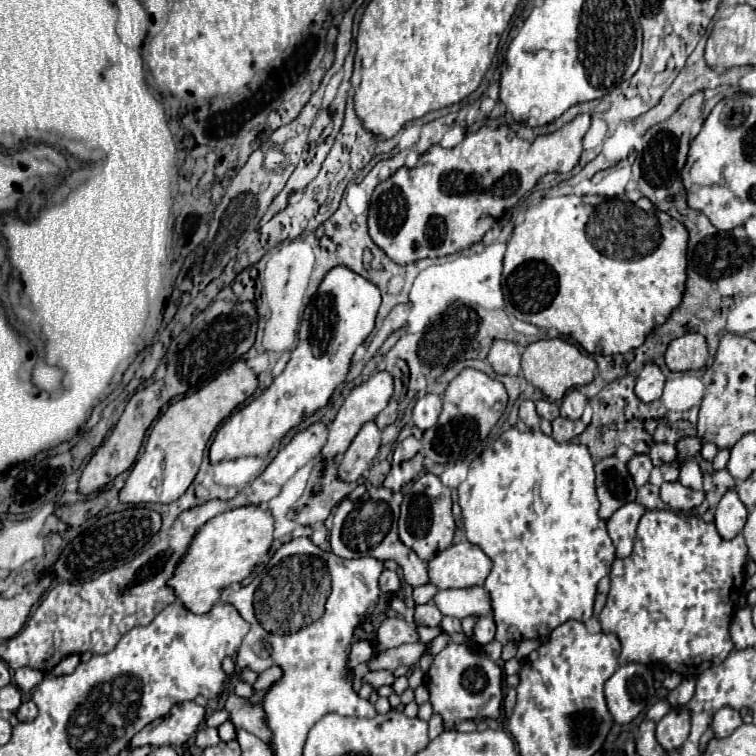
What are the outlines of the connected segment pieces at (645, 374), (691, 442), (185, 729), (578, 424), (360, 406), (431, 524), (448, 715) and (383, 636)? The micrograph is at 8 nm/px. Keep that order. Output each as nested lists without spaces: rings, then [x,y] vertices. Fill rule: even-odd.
[[[650,363],[642,369],[642,373],[638,375],[636,379],[636,397],[642,401],[642,403],[652,403],[656,399],[660,399],[660,393],[662,393],[662,387],[664,387],[664,375],[660,371],[658,365]]]
[[[688,437],[688,439],[680,441],[680,443],[676,443],[676,449],[678,449],[680,459],[686,459],[686,457],[696,455],[696,453],[702,449],[702,443],[700,443],[700,439],[696,439],[696,437],[692,437],[692,439]]]
[[[194,701],[178,703],[170,709],[166,717],[160,717],[148,723],[140,733],[136,733],[128,747],[136,749],[142,745],[162,747],[162,745],[184,745],[198,729],[206,717],[206,707],[196,705]]]
[[[558,417],[552,421],[552,437],[556,441],[570,441],[574,439],[576,435],[580,435],[584,431],[584,423],[582,421],[570,421],[570,419],[564,419],[564,417]]]
[[[378,371],[368,381],[354,387],[350,391],[350,395],[346,397],[344,405],[340,407],[336,419],[330,423],[330,437],[328,437],[328,445],[322,449],[322,457],[336,457],[338,453],[344,453],[350,447],[356,433],[360,431],[360,427],[366,421],[374,421],[376,415],[388,405],[392,393],[394,393],[394,379],[392,379],[392,375],[388,371]]]
[[[424,473],[414,485],[404,493],[402,511],[398,519],[398,535],[400,541],[410,547],[422,561],[434,559],[440,551],[452,545],[452,537],[456,531],[454,515],[452,515],[452,499],[450,489],[440,483],[440,479],[432,473]]]
[[[448,643],[440,653],[436,653],[426,677],[426,687],[430,691],[430,703],[434,713],[438,713],[444,721],[444,731],[454,729],[456,721],[464,719],[498,719],[504,705],[502,681],[502,667],[492,659],[472,651],[468,645]]]
[[[390,617],[390,619],[384,619],[382,625],[378,627],[374,653],[382,653],[386,649],[400,647],[404,643],[416,643],[418,639],[420,637],[418,637],[418,633],[416,633],[416,629],[412,625],[408,625],[400,617]]]

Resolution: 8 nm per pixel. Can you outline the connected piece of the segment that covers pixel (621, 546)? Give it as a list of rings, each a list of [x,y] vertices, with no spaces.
[[[628,503],[620,507],[612,519],[608,519],[608,533],[616,547],[616,557],[628,557],[632,553],[632,543],[636,537],[636,525],[644,515],[644,507],[640,503]]]

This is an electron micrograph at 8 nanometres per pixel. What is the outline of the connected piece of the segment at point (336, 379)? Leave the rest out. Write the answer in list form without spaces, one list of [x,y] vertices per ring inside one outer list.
[[[346,267],[330,269],[304,311],[298,345],[292,351],[286,369],[258,399],[238,409],[222,423],[210,445],[210,463],[216,465],[220,461],[232,461],[248,455],[264,457],[272,445],[304,417],[324,407],[334,389],[346,379],[356,347],[372,333],[378,307],[380,291],[376,285]]]

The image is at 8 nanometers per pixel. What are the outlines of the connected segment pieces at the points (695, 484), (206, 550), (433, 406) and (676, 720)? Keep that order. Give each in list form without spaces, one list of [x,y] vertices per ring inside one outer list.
[[[688,459],[682,465],[678,481],[684,487],[690,487],[690,489],[702,489],[702,471],[700,471],[700,467],[698,467],[698,463],[694,459]]]
[[[246,505],[216,515],[212,521],[200,527],[200,533],[196,533],[196,537],[192,539],[192,545],[188,547],[188,553],[180,563],[180,569],[176,569],[176,577],[172,577],[176,597],[192,613],[208,613],[212,605],[220,599],[222,591],[232,583],[244,581],[258,565],[262,555],[270,551],[272,533],[272,513],[256,505]]]
[[[426,393],[422,399],[416,401],[412,411],[412,421],[418,429],[426,431],[436,425],[440,411],[442,411],[442,399],[434,393]]]
[[[686,709],[670,711],[656,725],[656,741],[670,753],[680,749],[690,733],[690,713]]]

